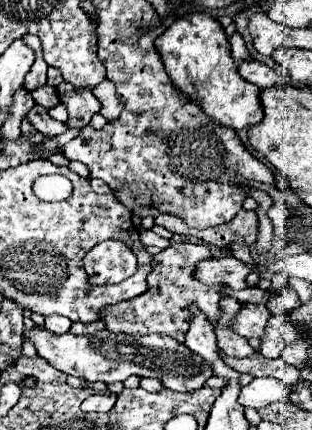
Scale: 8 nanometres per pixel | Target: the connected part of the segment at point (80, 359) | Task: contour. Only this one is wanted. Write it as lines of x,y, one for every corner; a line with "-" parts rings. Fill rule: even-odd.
33,326
31,330
23,332
25,342
33,342
37,354
45,358
53,368
83,376
89,382
119,382
129,376
149,376
159,378
165,388
175,392
189,392
197,390
211,378
211,366
201,360
201,356
193,354
181,342
165,336
165,334
147,334
147,336
127,336
127,334
113,334
109,330
95,332
93,336
73,336
67,334
53,334
45,330
45,326

